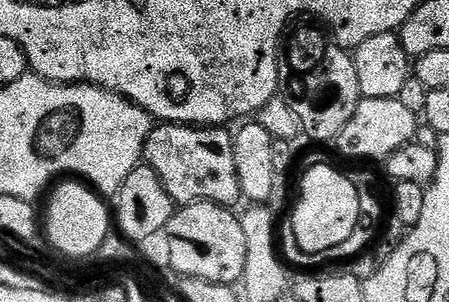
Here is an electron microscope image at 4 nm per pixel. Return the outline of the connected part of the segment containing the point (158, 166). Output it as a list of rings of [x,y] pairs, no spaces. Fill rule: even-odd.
[[[160,122],[146,138],[143,163],[162,178],[173,204],[183,206],[197,200],[236,206],[241,203],[238,169],[234,166],[233,133],[224,126],[197,126]]]

